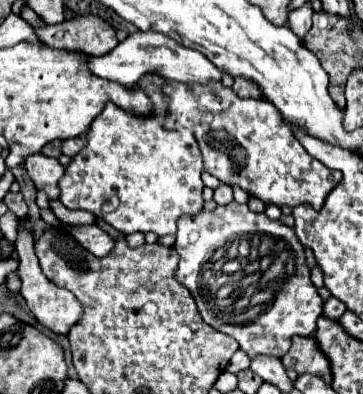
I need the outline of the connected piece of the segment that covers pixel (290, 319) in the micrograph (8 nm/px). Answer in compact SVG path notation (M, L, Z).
M232 201L228 205L218 205L214 211L200 211L196 215L182 217L174 249L180 255L174 277L190 291L204 323L234 337L250 359L256 355L282 359L284 353L288 353L294 335L314 335L316 319L322 315L324 301L310 281L304 247L300 245L294 229L286 227L282 221L272 221L264 213L254 213L248 205Z

